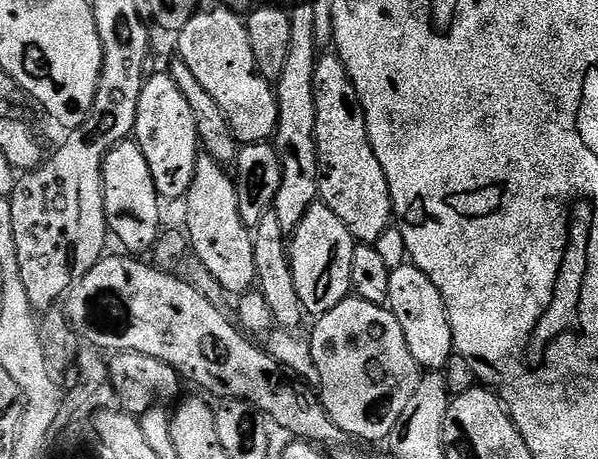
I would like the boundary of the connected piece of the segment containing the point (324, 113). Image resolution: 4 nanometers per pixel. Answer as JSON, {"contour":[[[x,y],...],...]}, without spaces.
{"contour":[[[323,53],[319,57],[318,63],[314,65],[314,95],[316,96],[316,132],[314,133],[314,139],[316,140],[316,156],[318,157],[318,192],[320,201],[328,208],[332,208],[332,212],[336,212],[336,216],[340,216],[344,228],[348,228],[348,232],[353,236],[355,243],[372,244],[376,240],[380,240],[380,236],[384,236],[386,230],[391,229],[392,219],[394,218],[394,201],[390,195],[388,176],[384,176],[384,168],[380,168],[380,160],[376,160],[376,152],[372,152],[372,144],[368,136],[368,124],[364,116],[364,108],[360,104],[360,96],[356,92],[356,88],[352,84],[352,80],[337,53]]]}

